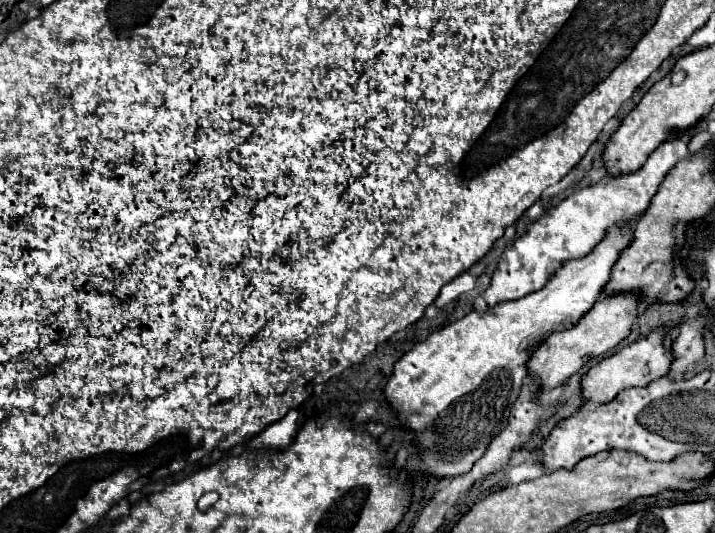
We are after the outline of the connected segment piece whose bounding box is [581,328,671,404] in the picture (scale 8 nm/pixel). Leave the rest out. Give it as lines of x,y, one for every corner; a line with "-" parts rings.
661,328
653,330
647,338
635,340
633,344
615,352
613,356
591,366
589,372
581,378
583,402
605,404
605,402
611,402
625,388
637,388
637,386
641,388
641,386
647,386
651,380
665,376
669,372
669,364
671,364
671,350
665,346
663,336
665,336
665,332

